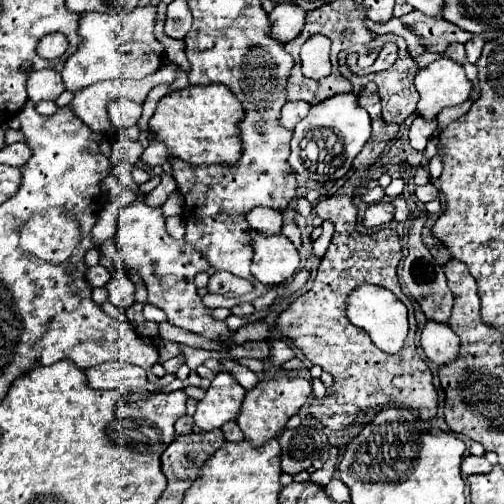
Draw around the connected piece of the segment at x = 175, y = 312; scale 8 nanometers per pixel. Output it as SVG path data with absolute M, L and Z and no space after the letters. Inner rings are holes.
M134 200L130 206L122 208L118 218L116 232L120 254L126 262L128 274L138 274L148 288L148 302L162 308L168 316L168 322L200 334L204 338L222 338L226 340L230 330L224 322L216 322L210 310L202 304L202 298L194 286L194 276L208 270L208 262L202 252L194 250L184 240L174 240L164 228L164 214L160 208L152 208L142 200Z

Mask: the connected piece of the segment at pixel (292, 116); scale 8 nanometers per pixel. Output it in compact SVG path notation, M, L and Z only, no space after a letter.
M298 100L298 102L286 102L284 104L284 110L282 110L282 116L280 116L280 124L288 130L292 130L310 110L310 104L304 102L304 100Z

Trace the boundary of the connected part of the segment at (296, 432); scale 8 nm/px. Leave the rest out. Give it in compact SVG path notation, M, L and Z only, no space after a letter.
M310 426L284 430L278 436L278 442L282 448L282 470L292 476L310 468L322 450L322 438L318 430Z

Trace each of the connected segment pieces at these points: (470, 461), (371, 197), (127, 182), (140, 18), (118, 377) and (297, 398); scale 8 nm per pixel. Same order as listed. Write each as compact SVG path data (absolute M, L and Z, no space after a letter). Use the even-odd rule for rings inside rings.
M466 456L464 458L464 462L462 462L462 472L464 474L484 474L484 472L488 472L492 468L492 464L482 456L482 458L478 458L478 456Z
M378 185L373 189L365 191L360 196L364 202L368 204L373 204L382 200L382 198L385 196L385 191L382 187Z
M119 136L112 142L112 156L110 156L110 174L116 176L124 188L132 188L138 194L142 192L136 188L136 182L130 176L130 168L136 164L142 150L144 150L142 144Z
M156 6L136 8L128 14L100 14L84 12L78 24L78 34L82 38L78 50L66 60L62 78L66 90L82 90L100 80L120 80L132 78L140 80L154 74L164 64L164 46L154 34L158 10Z
M108 362L100 364L98 368L88 368L86 378L88 386L96 390L112 390L112 388L132 390L132 388L144 388L148 384L146 370L126 362Z
M282 374L276 378L264 378L260 380L252 390L246 392L240 414L236 418L240 430L244 432L244 438L250 440L254 446L264 444L266 440L278 436L278 432L284 428L286 420L304 406L306 398L310 396L312 386L306 378L302 376L292 376L292 374Z

